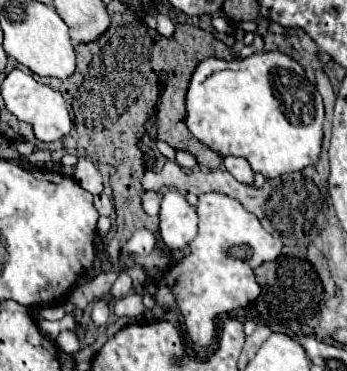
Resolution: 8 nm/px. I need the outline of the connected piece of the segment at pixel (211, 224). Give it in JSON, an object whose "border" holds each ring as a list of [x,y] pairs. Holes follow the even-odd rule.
{"border":[[[221,192],[201,194],[197,202],[197,216],[199,216],[199,234],[191,242],[191,252],[179,264],[175,264],[171,272],[161,280],[157,298],[159,306],[167,310],[177,308],[181,312],[183,326],[195,346],[209,348],[215,340],[219,316],[229,314],[235,308],[243,308],[259,296],[261,288],[257,288],[253,269],[279,258],[283,243],[280,237],[271,236],[261,226],[259,218],[247,212],[239,200],[229,198],[227,194]],[[239,245],[247,245],[252,251],[248,264],[245,260],[227,256],[227,250],[231,246]]]}

